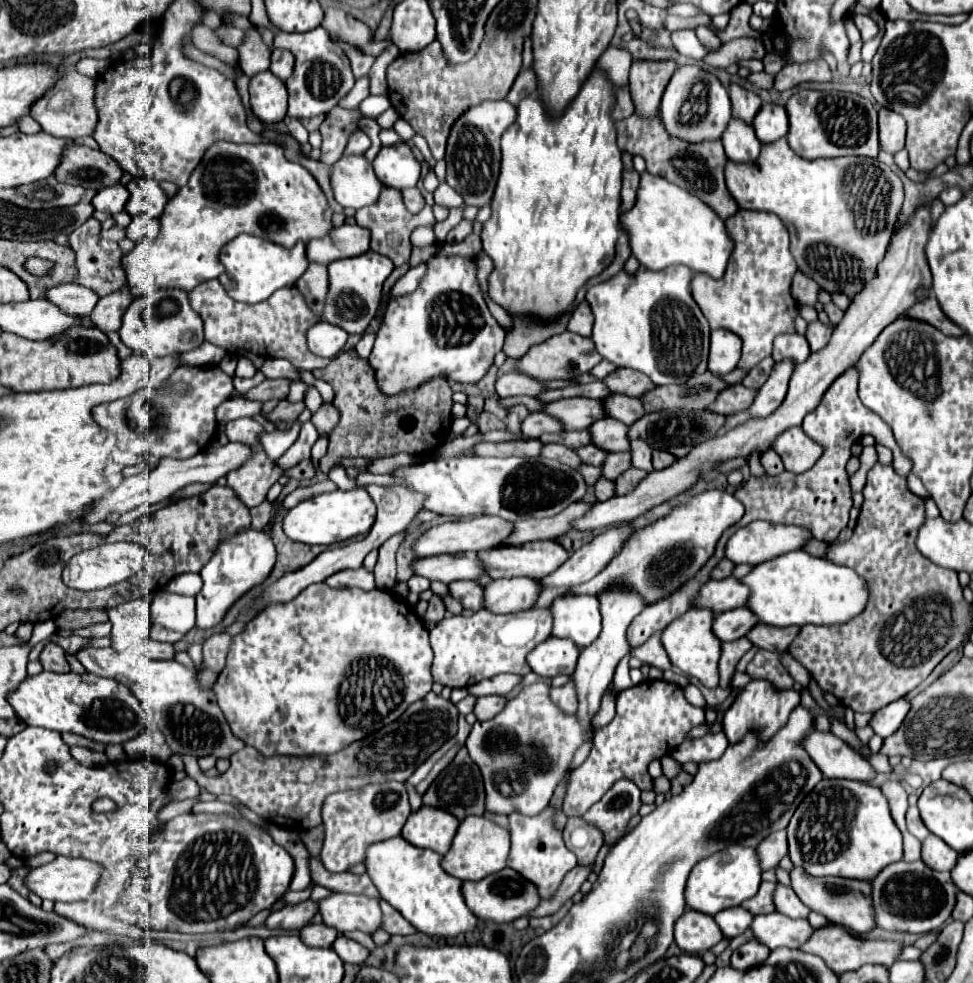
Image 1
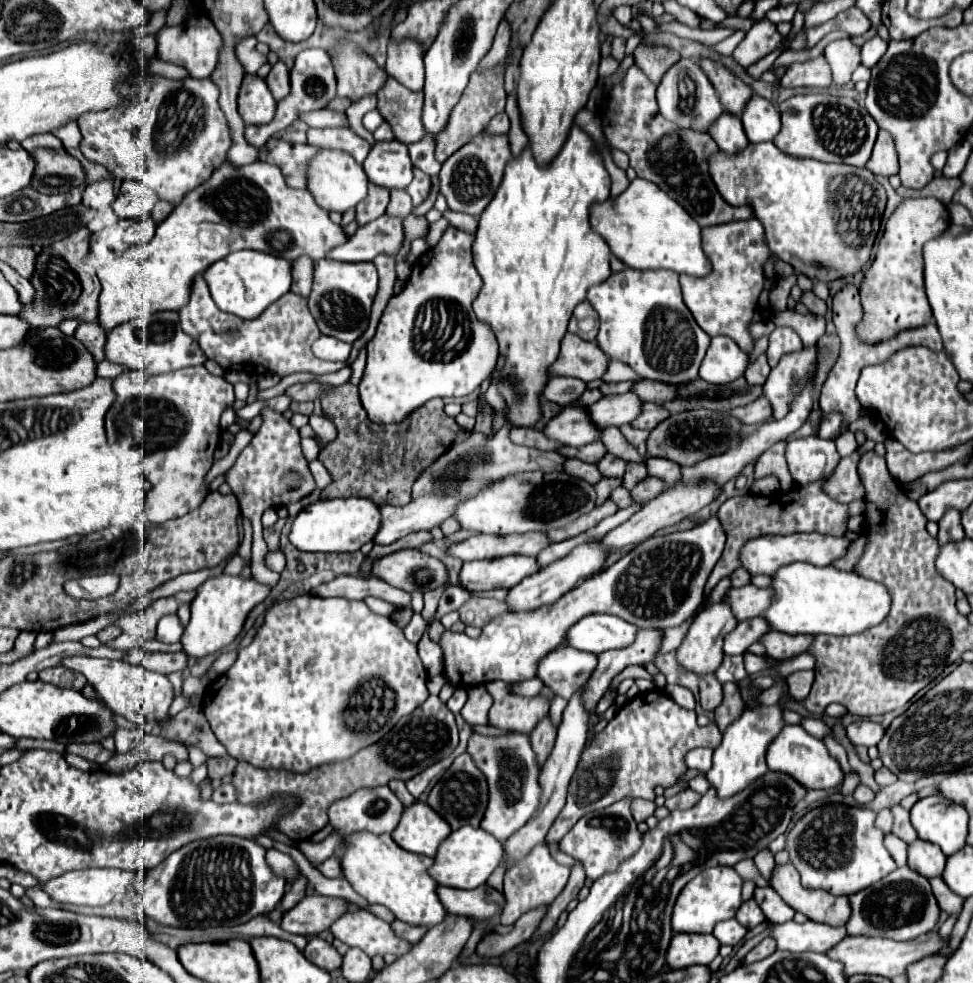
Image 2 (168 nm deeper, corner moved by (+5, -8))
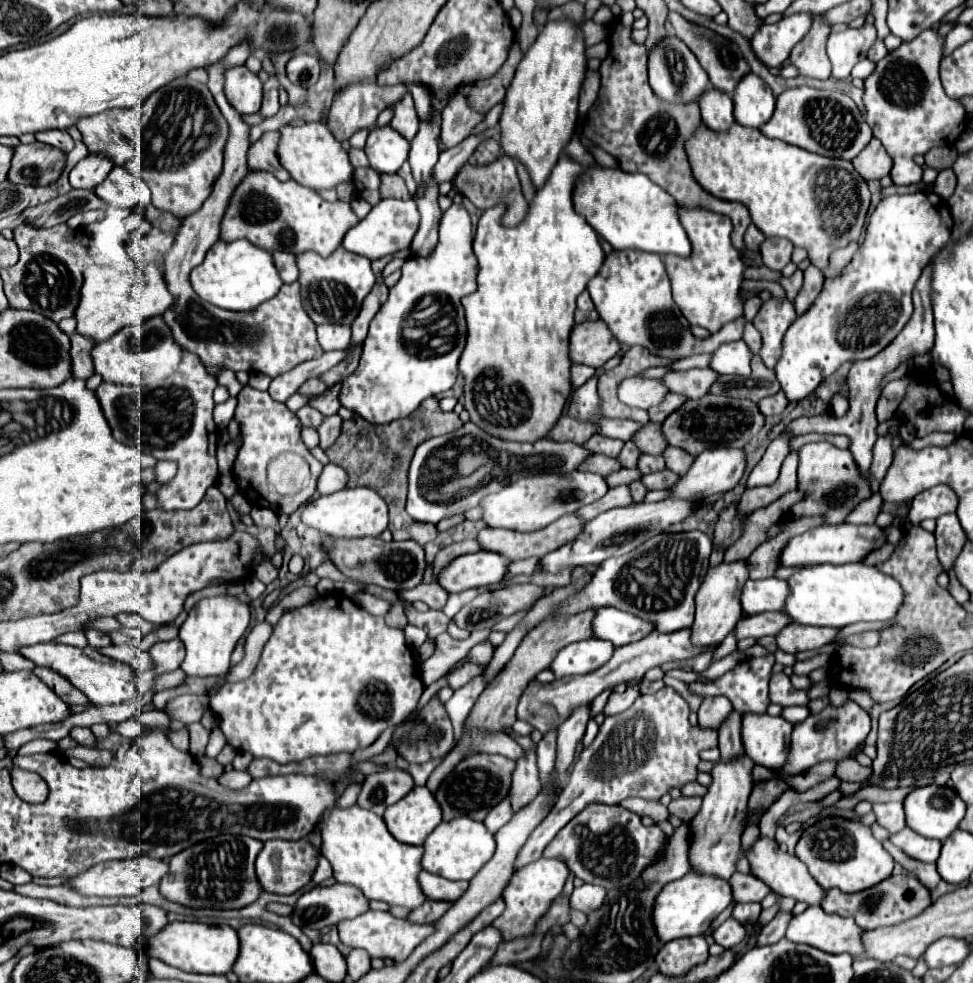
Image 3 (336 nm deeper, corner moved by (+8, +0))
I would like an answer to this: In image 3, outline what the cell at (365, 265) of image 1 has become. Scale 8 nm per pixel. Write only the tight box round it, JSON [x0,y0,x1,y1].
[299,247,375,325]

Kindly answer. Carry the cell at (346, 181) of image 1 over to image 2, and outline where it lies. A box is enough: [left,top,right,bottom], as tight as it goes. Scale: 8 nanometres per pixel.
[308,149,368,213]

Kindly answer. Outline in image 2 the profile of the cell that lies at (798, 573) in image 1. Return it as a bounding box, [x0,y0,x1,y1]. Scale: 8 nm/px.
[762,563,890,635]

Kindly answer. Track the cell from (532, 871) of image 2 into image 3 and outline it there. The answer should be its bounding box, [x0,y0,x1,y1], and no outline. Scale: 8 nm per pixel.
[491,857,569,943]

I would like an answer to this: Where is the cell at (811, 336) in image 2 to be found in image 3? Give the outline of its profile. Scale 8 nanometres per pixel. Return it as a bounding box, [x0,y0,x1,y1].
[795,265,825,315]

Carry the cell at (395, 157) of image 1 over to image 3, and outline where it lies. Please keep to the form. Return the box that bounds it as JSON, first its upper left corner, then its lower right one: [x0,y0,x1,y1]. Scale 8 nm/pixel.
[365,125,409,173]

